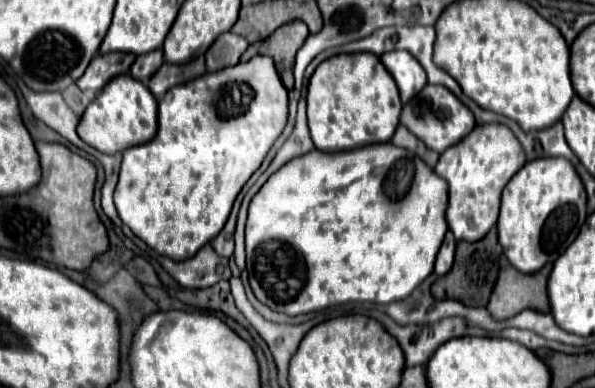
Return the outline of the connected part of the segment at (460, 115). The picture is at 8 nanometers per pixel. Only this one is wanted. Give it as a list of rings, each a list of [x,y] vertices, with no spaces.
[[[426,85],[410,103],[406,103],[402,109],[400,123],[406,125],[408,131],[412,131],[418,139],[422,139],[426,147],[438,153],[458,143],[462,137],[466,137],[476,127],[472,111],[450,89],[442,85]]]

